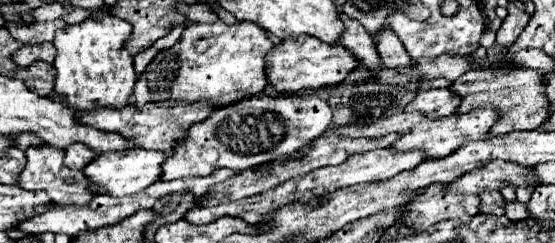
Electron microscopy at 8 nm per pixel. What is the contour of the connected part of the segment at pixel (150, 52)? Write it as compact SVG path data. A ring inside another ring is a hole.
M153 46L153 48L147 48L145 52L139 52L139 54L135 56L135 72L141 74L141 72L147 68L147 64L157 56L157 52L159 52L159 50L157 50L155 46Z

